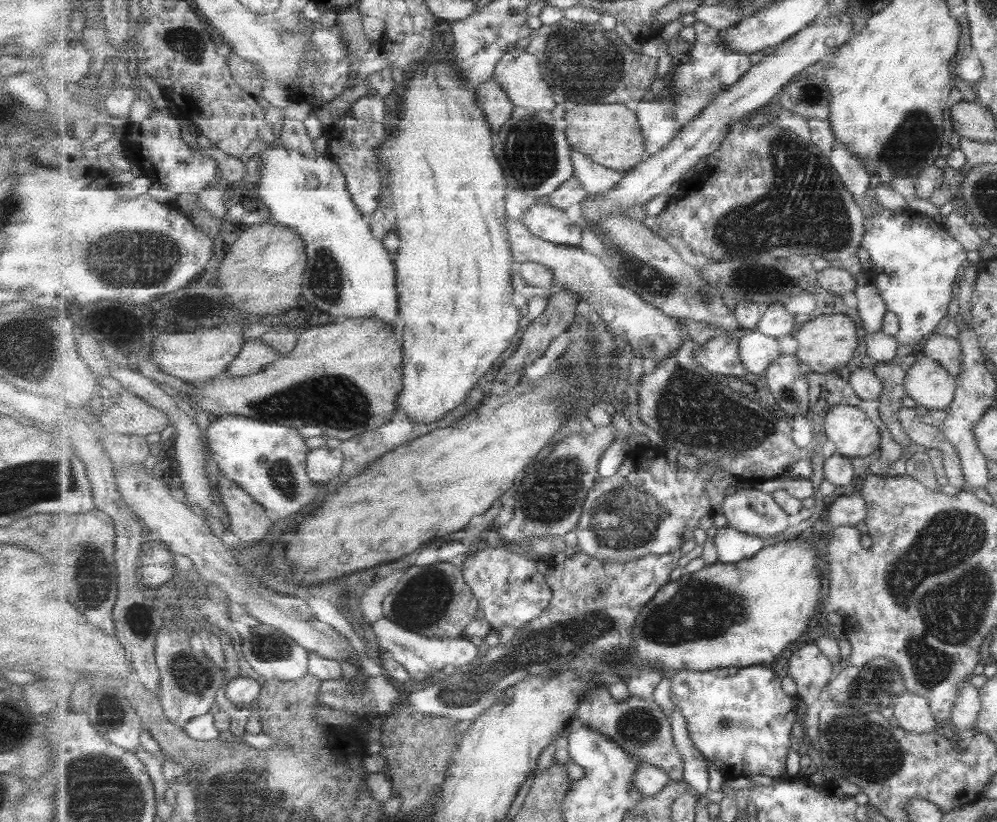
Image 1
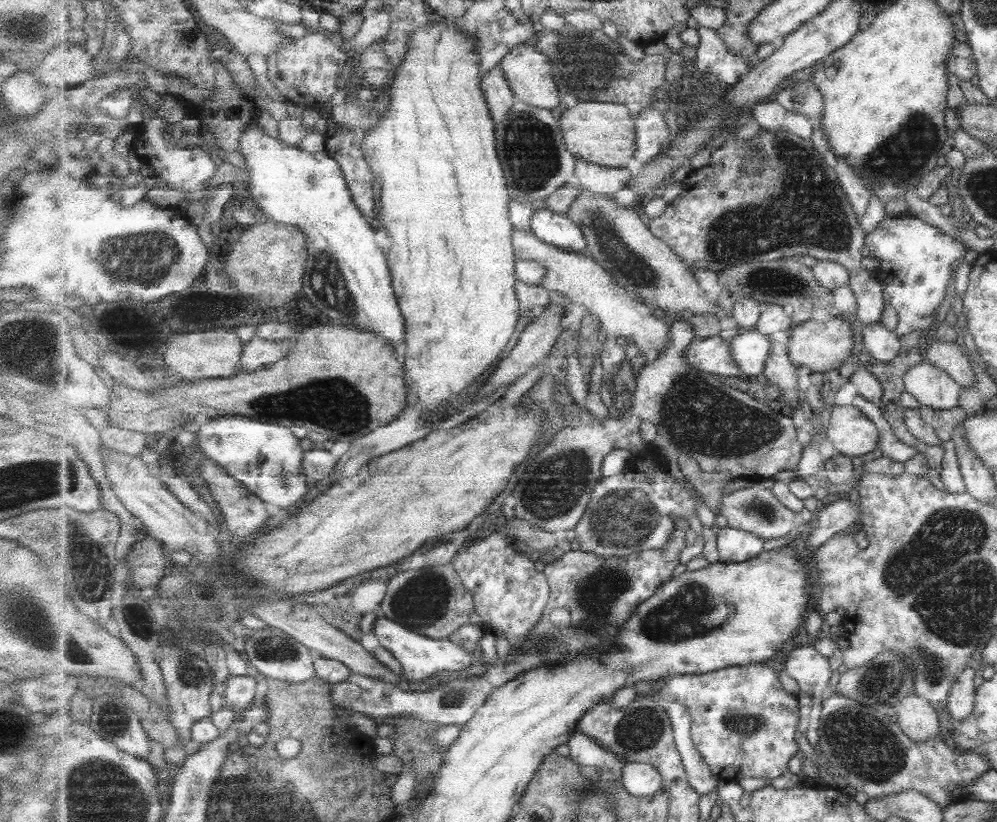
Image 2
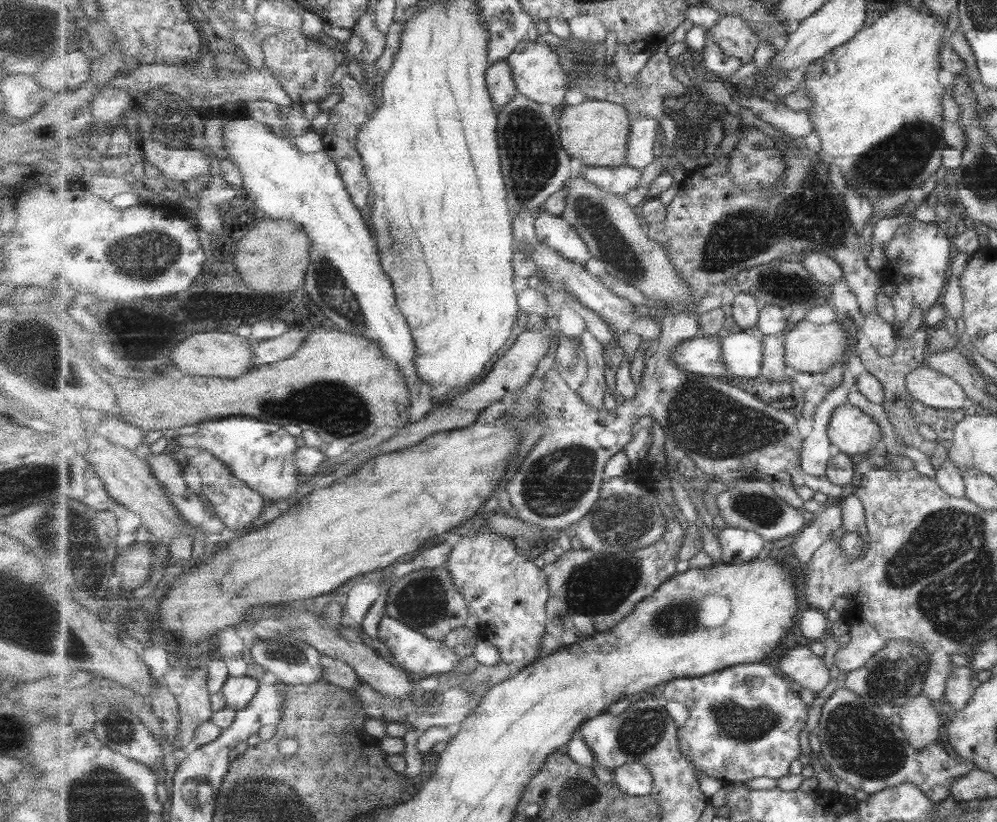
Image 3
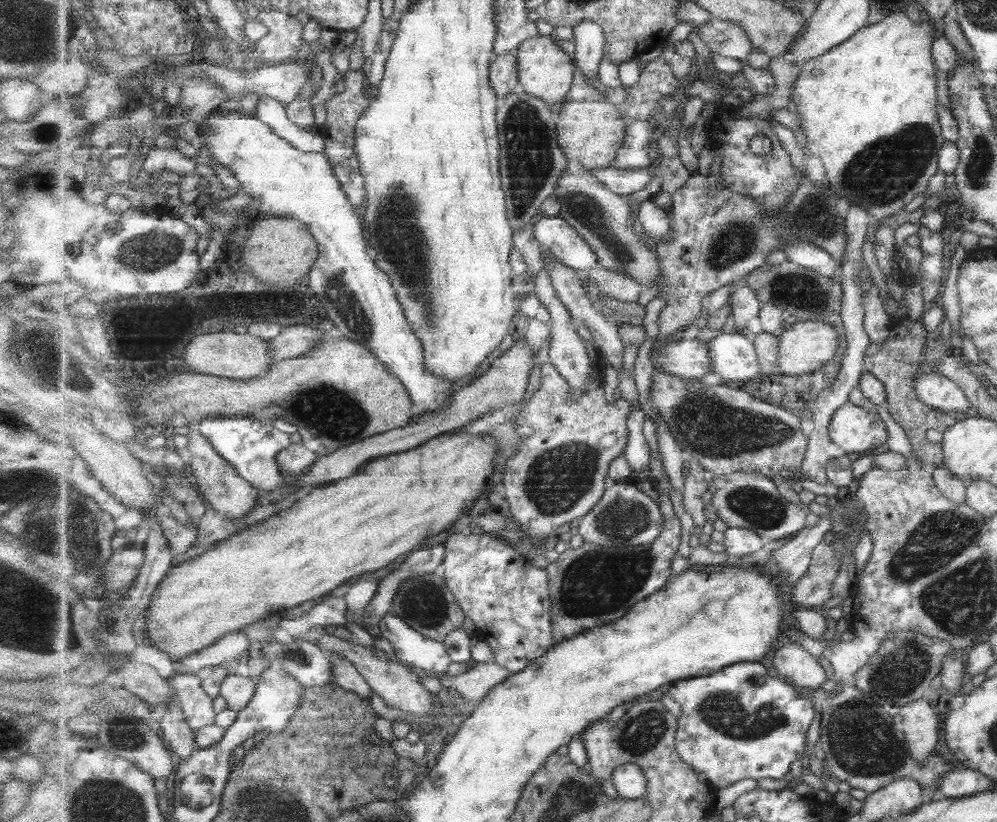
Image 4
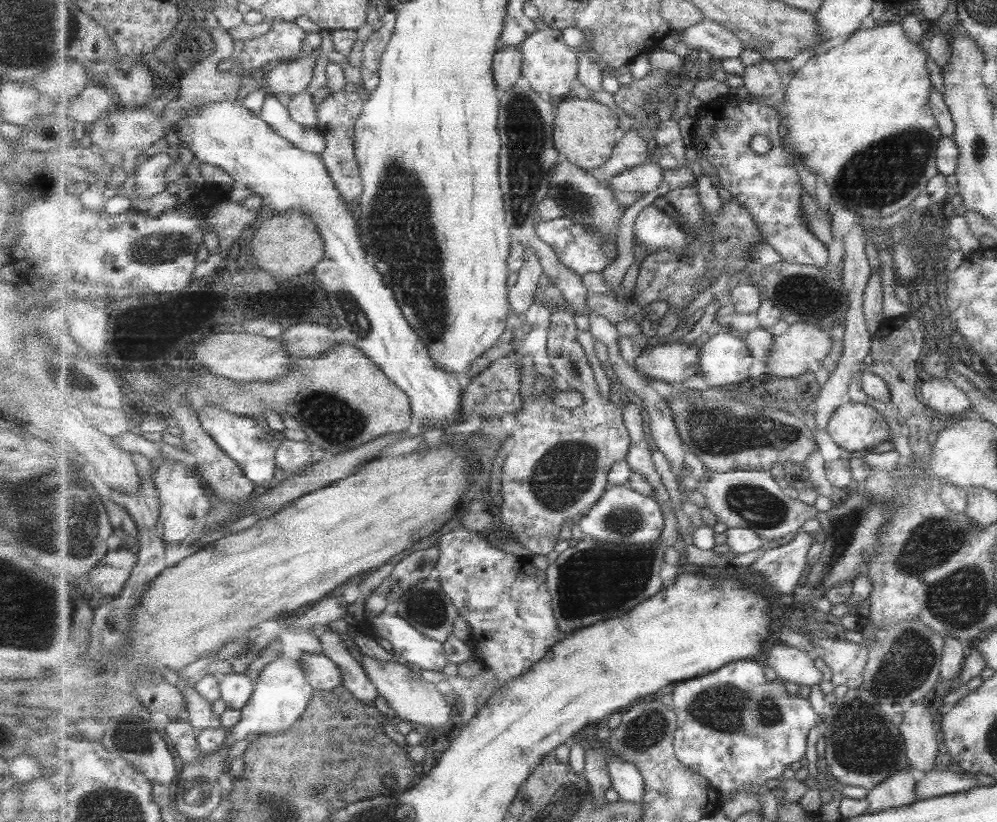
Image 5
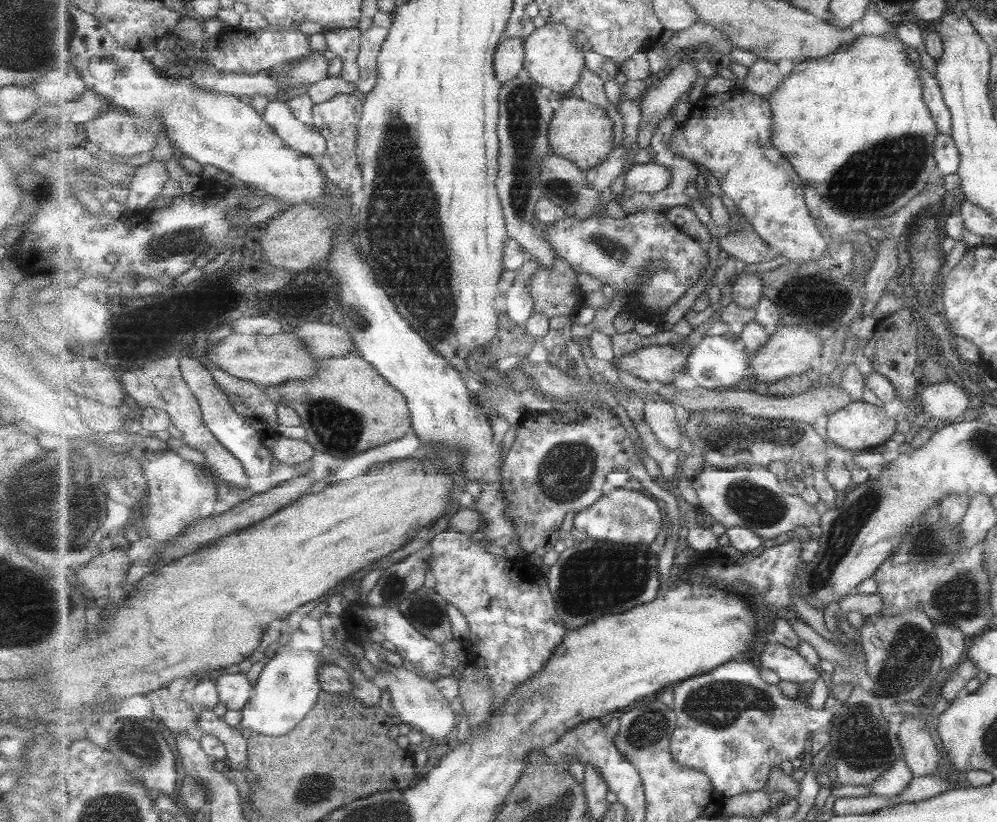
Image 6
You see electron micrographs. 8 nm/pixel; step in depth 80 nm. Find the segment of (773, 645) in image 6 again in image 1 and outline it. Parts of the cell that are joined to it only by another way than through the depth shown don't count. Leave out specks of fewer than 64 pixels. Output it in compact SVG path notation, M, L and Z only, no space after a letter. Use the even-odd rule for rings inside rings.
M816 644L805 646L793 654L789 660L787 675L794 679L797 686L797 696L805 708L821 698L823 688L835 675L835 663L821 652Z

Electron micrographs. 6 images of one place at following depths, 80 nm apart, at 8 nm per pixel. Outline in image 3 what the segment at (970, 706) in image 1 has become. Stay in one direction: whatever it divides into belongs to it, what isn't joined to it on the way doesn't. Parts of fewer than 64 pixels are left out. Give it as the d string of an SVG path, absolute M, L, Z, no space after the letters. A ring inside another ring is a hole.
M960 661L953 666L948 677L944 696L949 705L957 712L966 706L971 694L975 692L975 689L969 685L973 676L974 672L970 670L970 667Z

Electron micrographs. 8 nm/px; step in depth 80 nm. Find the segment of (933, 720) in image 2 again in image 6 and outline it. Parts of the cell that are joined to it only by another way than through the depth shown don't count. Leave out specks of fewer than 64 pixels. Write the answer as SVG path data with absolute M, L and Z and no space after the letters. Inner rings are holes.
M915 716L903 720L898 729L898 739L902 743L904 759L908 762L915 777L936 774L939 768L939 748L931 736L925 722Z

